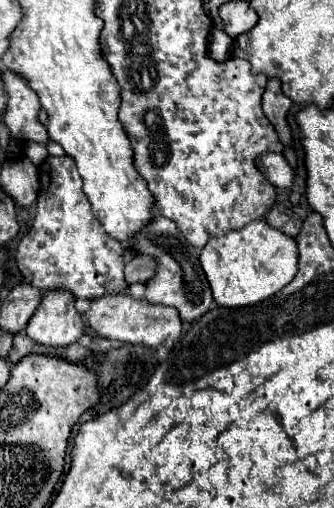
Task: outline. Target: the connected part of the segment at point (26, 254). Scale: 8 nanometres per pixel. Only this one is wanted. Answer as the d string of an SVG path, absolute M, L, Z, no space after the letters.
M47 156L47 160L39 166L41 176L41 190L35 204L35 220L31 230L21 238L17 248L17 268L23 274L23 278L41 290L49 288L63 288L71 290L75 298L101 298L107 294L125 292L125 278L123 278L123 246L113 240L99 220L93 216L91 206L87 204L87 198L81 190L81 178L77 172L77 166L71 156Z

